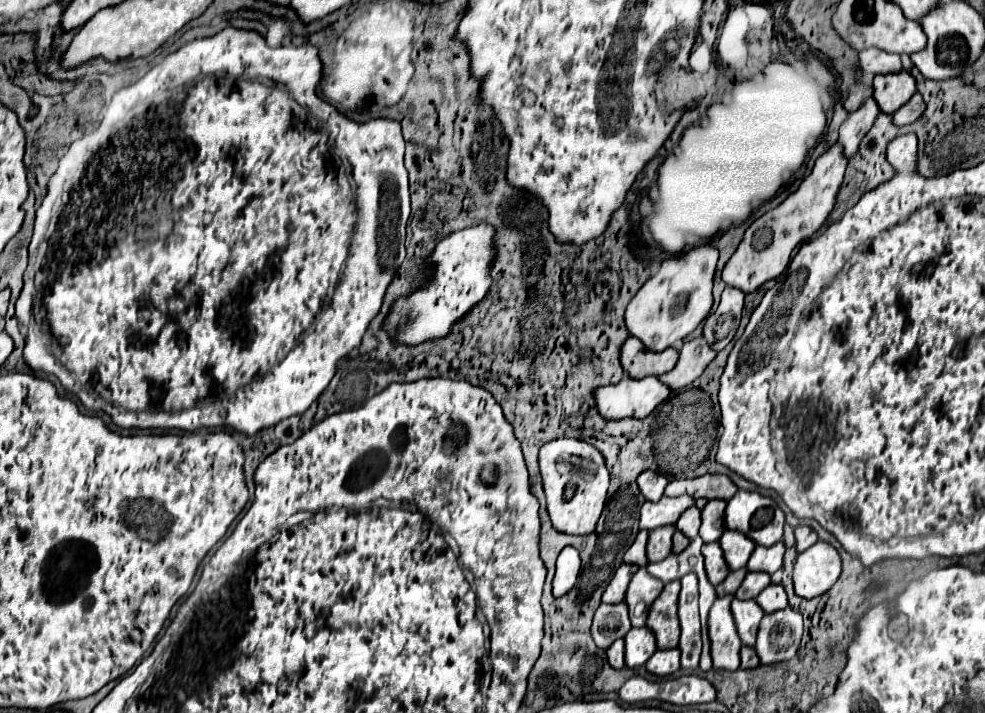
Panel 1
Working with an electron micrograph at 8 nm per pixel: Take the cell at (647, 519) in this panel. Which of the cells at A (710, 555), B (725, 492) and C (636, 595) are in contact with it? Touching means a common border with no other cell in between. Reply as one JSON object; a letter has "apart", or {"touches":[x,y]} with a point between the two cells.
{"A":"apart","B":{"touches":[680,495]},"C":"apart"}

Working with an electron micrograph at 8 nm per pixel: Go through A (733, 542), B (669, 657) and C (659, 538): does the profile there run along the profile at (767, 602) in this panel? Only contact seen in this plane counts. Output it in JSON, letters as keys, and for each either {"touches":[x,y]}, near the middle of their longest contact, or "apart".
{"A":"apart","B":"apart","C":"apart"}

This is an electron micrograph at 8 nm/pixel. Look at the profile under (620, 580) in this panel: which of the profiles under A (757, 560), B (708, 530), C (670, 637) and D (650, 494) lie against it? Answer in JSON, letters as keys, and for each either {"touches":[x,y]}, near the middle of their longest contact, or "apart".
{"A":"apart","B":"apart","C":"apart","D":"apart"}

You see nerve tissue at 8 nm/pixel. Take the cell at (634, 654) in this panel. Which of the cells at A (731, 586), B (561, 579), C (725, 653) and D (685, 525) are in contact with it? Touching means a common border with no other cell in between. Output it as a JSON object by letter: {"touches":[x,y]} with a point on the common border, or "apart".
{"A":"apart","B":"apart","C":"apart","D":"apart"}

